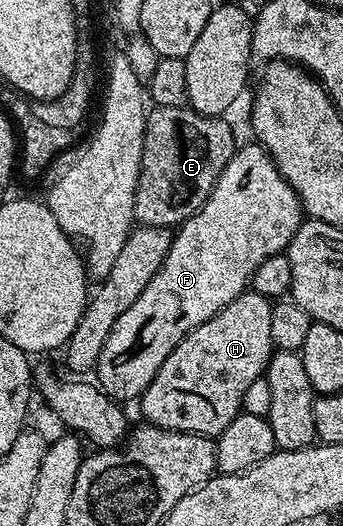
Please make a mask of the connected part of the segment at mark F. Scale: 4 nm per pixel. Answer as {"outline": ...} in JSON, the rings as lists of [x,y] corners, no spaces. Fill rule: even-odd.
{"outline":[[[258,142],[250,143],[245,145],[244,148],[243,145],[236,147],[234,156],[223,167],[223,172],[217,178],[211,193],[207,195],[205,203],[188,220],[184,220],[182,224],[178,225],[177,231],[171,238],[169,254],[161,262],[157,274],[153,274],[149,286],[145,286],[145,290],[141,290],[141,294],[137,294],[137,302],[133,302],[133,306],[129,306],[129,310],[125,310],[125,314],[121,314],[121,318],[117,318],[113,330],[109,330],[109,338],[105,338],[105,346],[101,346],[99,361],[95,363],[93,372],[94,375],[99,375],[99,380],[97,379],[98,387],[102,388],[112,400],[128,402],[127,400],[133,399],[134,396],[135,399],[142,397],[144,390],[149,386],[149,382],[153,382],[157,370],[161,370],[165,358],[169,358],[169,354],[173,354],[175,347],[197,326],[201,326],[201,322],[209,322],[209,318],[213,318],[213,314],[217,314],[221,310],[225,310],[225,306],[229,306],[229,302],[233,302],[233,298],[237,298],[241,293],[248,291],[251,276],[257,270],[257,266],[261,266],[261,262],[265,262],[265,258],[286,253],[293,234],[297,234],[299,225],[303,223],[305,219],[303,203],[299,201],[299,196],[293,190],[293,186],[289,186],[289,182],[279,173],[273,158],[267,153],[267,149]]]}

